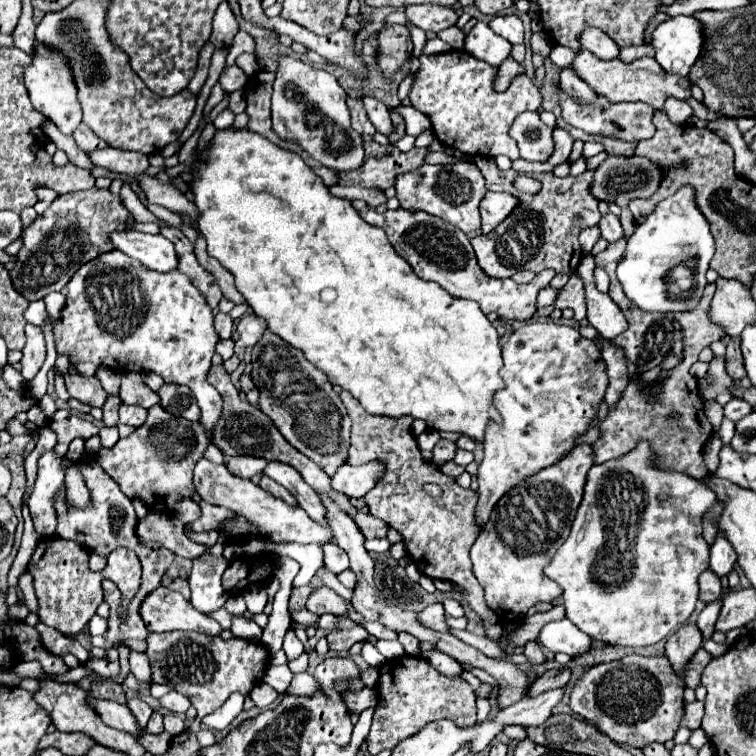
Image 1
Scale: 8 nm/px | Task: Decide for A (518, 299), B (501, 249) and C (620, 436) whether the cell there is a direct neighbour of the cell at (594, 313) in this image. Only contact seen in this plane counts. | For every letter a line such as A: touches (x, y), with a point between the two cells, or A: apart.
A: apart
B: touches (583, 285)
C: touches (622, 313)

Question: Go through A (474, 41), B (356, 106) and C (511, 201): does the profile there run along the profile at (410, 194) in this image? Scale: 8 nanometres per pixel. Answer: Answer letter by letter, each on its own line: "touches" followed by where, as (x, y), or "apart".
A: apart
B: apart
C: touches (479, 211)

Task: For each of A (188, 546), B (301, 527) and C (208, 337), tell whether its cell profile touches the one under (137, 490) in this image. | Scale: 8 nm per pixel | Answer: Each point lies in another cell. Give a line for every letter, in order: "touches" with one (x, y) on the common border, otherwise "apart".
A: touches (161, 512)
B: touches (193, 473)
C: touches (203, 428)

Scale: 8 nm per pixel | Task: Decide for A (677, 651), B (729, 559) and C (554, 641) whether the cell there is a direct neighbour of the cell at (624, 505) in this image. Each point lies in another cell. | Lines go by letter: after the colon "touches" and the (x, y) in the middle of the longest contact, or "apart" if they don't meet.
A: touches (677, 628)
B: touches (709, 558)
C: touches (578, 628)

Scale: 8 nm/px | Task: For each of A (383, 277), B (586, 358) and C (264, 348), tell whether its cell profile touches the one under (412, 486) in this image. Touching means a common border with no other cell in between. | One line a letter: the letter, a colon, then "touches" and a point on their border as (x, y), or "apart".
A: touches (371, 413)
B: touches (474, 511)
C: touches (350, 425)

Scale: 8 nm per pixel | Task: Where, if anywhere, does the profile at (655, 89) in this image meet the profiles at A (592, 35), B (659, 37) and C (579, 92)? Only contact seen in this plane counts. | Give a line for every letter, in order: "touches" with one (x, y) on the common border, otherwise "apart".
A: touches (597, 55)
B: touches (666, 71)
C: touches (583, 79)

